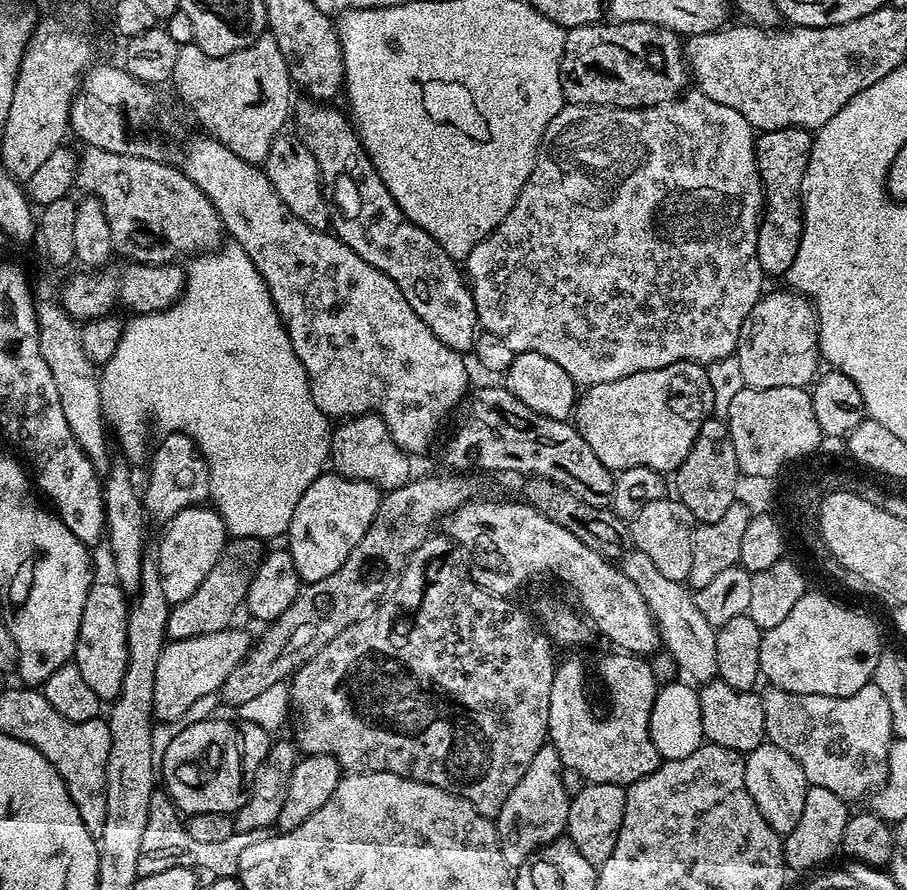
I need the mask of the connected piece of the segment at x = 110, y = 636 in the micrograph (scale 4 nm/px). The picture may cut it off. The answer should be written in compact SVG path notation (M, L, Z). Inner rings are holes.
M97 579L86 594L86 606L82 606L82 622L78 626L74 657L78 670L82 670L82 679L102 702L115 700L122 690L122 678L126 678L128 661L126 622L130 600L119 584L108 580Z

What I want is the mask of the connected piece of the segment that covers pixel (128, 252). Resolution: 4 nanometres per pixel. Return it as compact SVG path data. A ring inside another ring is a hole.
M85 147L78 156L76 184L102 202L117 257L137 264L173 263L183 252L199 254L221 247L222 225L210 198L179 167L164 160L114 154Z

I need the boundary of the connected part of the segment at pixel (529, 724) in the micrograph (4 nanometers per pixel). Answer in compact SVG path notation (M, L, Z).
M443 534L429 535L418 546L418 550L408 560L399 580L383 600L364 613L318 654L314 654L290 677L290 704L296 708L296 744L304 756L332 756L339 762L345 773L389 772L404 776L407 780L417 780L430 786L438 786L458 798L462 798L478 814L494 818L502 810L502 802L510 798L510 790L518 786L522 774L530 766L534 754L548 740L548 719L550 718L550 686L554 686L557 661L552 660L553 645L547 635L520 608L512 605L511 599L495 596L472 580L472 573L466 563L463 551L458 550L455 540Z

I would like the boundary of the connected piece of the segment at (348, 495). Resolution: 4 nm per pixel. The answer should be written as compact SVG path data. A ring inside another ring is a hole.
M335 470L325 471L316 476L310 486L306 486L306 494L302 494L302 498L298 498L298 506L294 506L294 518L290 518L286 533L288 553L294 562L294 570L298 570L304 584L322 582L322 578L334 574L334 570L338 570L338 566L342 566L342 562L350 558L350 550L354 550L354 546L362 542L362 534L370 530L370 522L374 522L374 514L378 514L381 495L381 489L370 482L351 480L340 476Z

